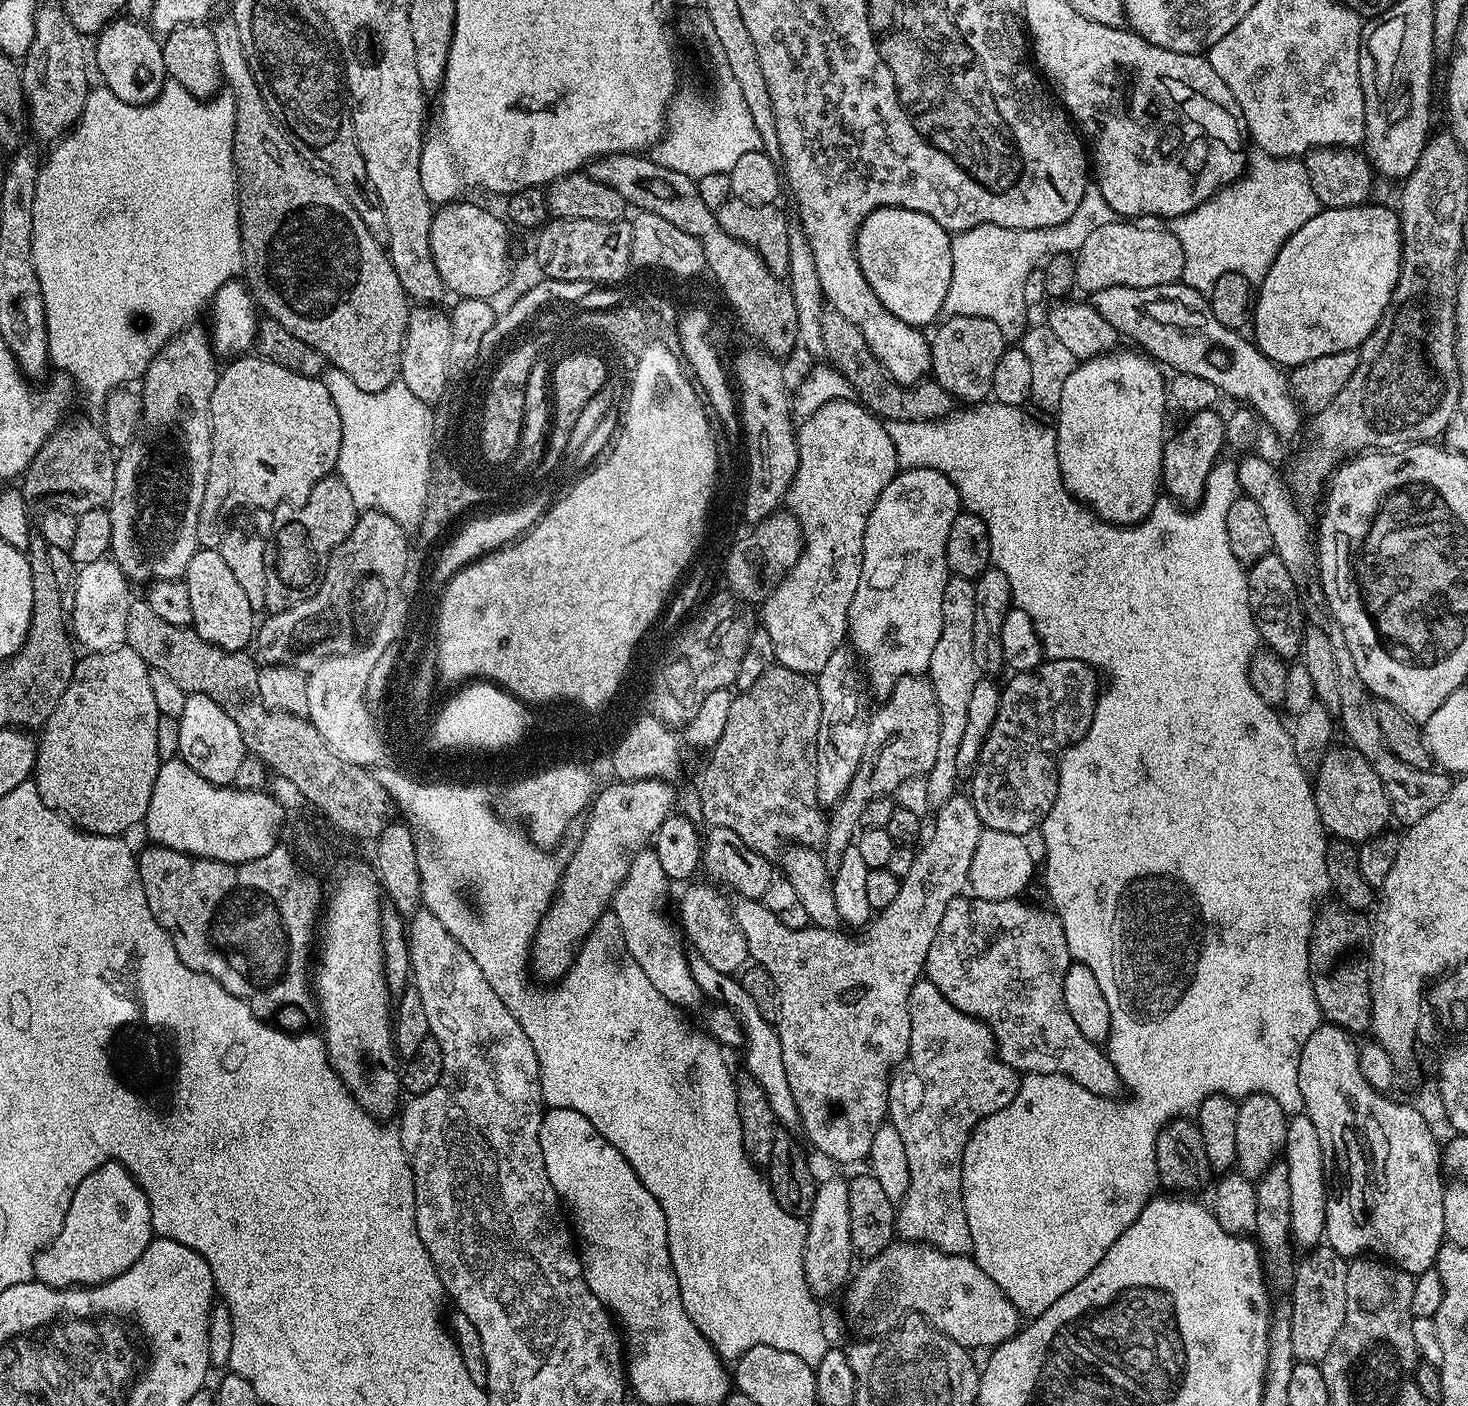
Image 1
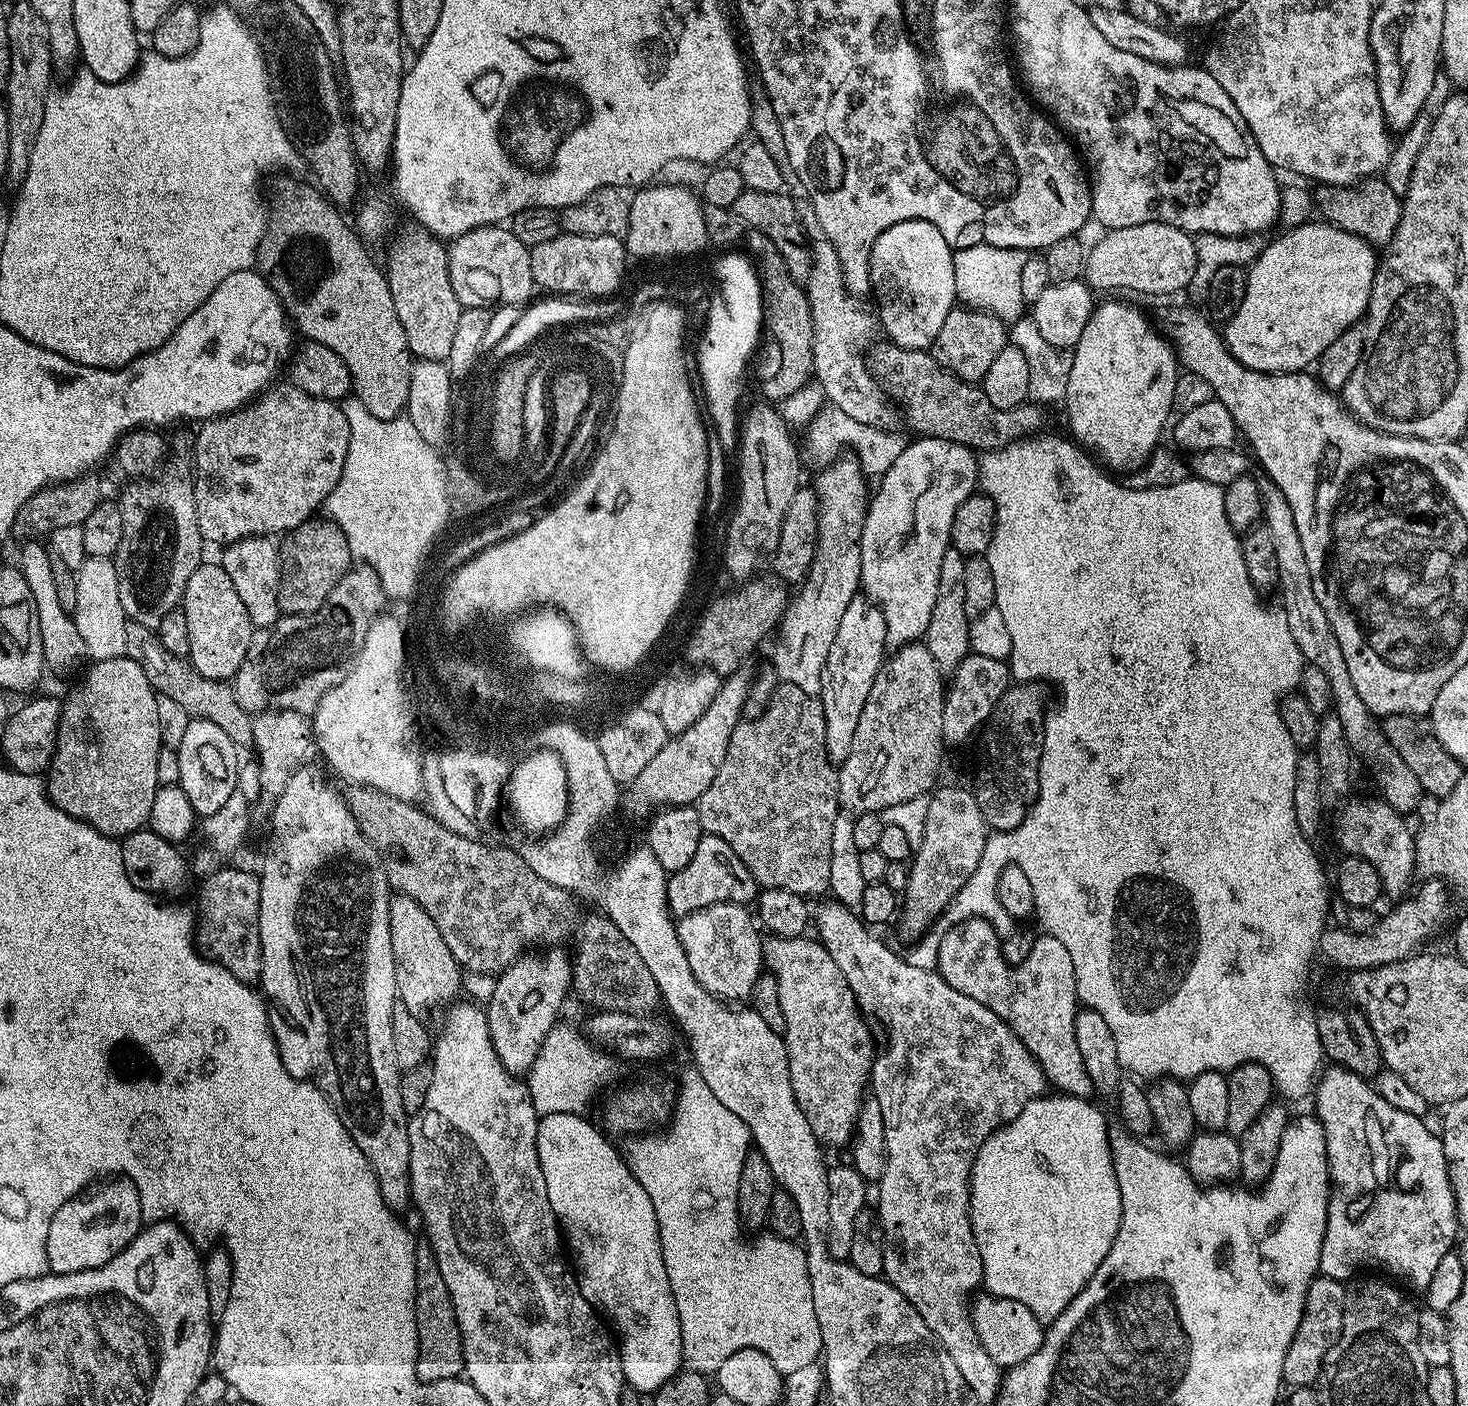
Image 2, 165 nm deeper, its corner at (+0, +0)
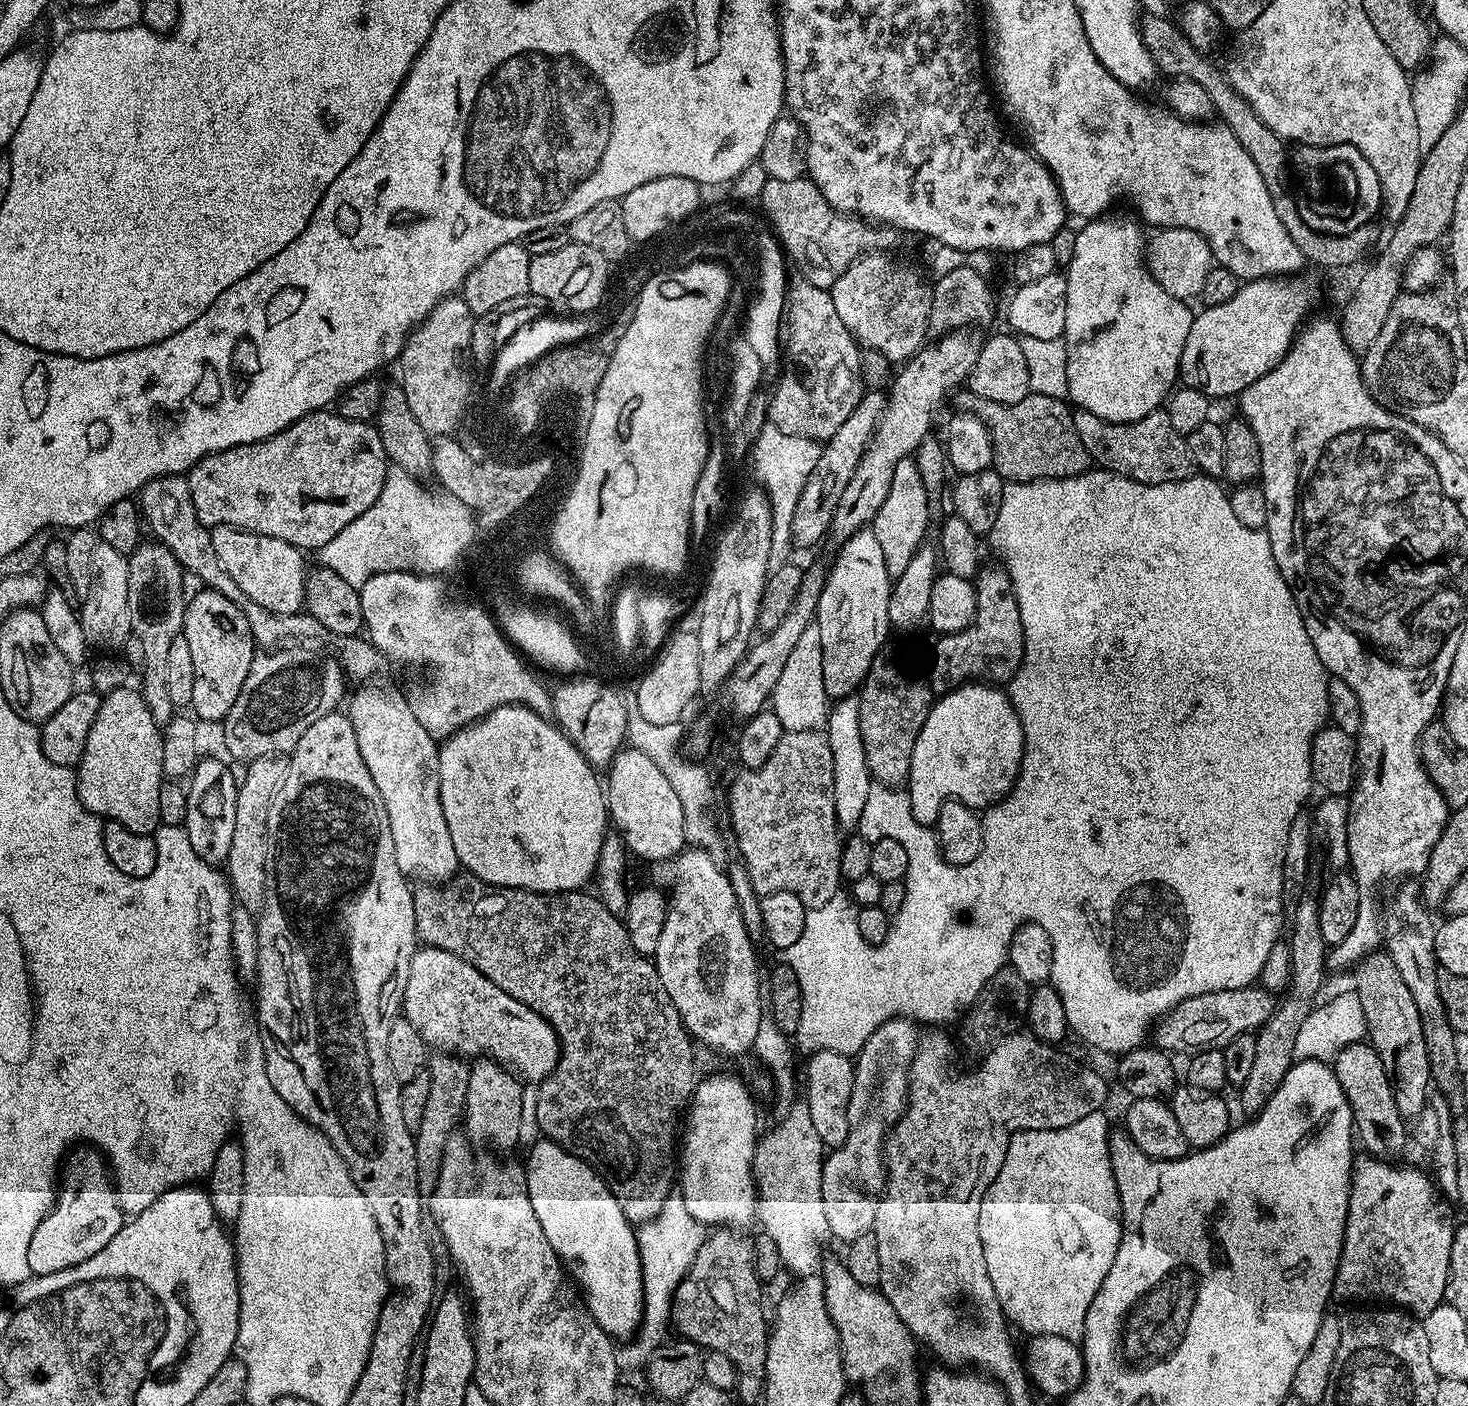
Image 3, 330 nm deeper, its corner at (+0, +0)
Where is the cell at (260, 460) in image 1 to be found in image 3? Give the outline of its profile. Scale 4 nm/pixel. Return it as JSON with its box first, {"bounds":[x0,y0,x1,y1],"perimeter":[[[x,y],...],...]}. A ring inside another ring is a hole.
{"bounds":[186,410,390,550],"perimeter":[[[321,410],[311,412],[309,416],[298,418],[298,422],[286,426],[284,430],[265,440],[259,440],[253,444],[234,446],[230,450],[222,450],[204,456],[193,468],[188,469],[186,475],[190,486],[190,498],[194,498],[194,510],[200,521],[210,530],[225,524],[226,526],[240,528],[244,532],[262,534],[270,538],[282,538],[282,542],[290,542],[295,548],[301,550],[309,550],[308,548],[318,550],[326,542],[330,542],[330,538],[334,538],[346,526],[350,526],[350,522],[354,522],[354,518],[358,518],[358,514],[364,514],[370,506],[374,506],[374,502],[378,500],[378,494],[382,494],[382,486],[388,477],[389,471],[390,461],[386,450],[382,446],[382,438],[369,421],[342,418],[339,411],[336,410]]]}

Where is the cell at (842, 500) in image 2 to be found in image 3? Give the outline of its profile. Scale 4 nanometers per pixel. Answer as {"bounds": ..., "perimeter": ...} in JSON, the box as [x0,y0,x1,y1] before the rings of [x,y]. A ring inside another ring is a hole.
{"bounds":[770,626,830,732],"perimeter":[[[815,626],[802,630],[802,638],[798,638],[778,678],[778,686],[774,686],[772,691],[770,711],[778,714],[778,722],[782,722],[785,732],[820,730],[827,725],[830,697],[826,694],[822,678],[822,638]]]}

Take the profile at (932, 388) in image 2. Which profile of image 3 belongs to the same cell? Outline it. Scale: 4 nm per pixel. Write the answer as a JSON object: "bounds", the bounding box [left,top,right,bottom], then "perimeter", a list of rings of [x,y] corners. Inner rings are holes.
{"bounds":[955,390,1090,484],"perimeter":[[[971,390],[957,391],[955,396],[956,404],[960,407],[957,409],[961,413],[977,416],[986,426],[992,439],[992,467],[1007,483],[1025,484],[1058,476],[1070,478],[1089,471],[1090,461],[1086,454],[1086,446],[1082,446],[1082,438],[1078,438],[1078,430],[1074,430],[1073,409],[1064,400],[1046,398],[1046,394],[1037,392],[1029,392],[1026,398],[1022,398],[1022,402],[1013,404],[990,402],[986,398],[978,398]]]}

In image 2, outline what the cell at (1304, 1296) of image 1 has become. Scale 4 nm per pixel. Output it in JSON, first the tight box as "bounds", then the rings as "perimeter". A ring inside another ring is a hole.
{"bounds":[1282,1275,1345,1389],"perimeter":[[[1317,1275],[1313,1280],[1306,1294],[1304,1317],[1294,1334],[1294,1342],[1290,1342],[1290,1350],[1286,1350],[1286,1362],[1282,1362],[1282,1381],[1289,1389],[1311,1388],[1319,1381],[1326,1354],[1342,1334],[1345,1291],[1341,1281],[1329,1276]]]}

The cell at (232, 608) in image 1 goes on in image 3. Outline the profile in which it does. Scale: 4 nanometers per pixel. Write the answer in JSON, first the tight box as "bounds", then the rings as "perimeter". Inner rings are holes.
{"bounds":[182,587,254,722],"perimeter":[[[210,587],[200,591],[204,592],[187,601],[182,631],[194,661],[194,698],[190,708],[197,721],[220,722],[241,693],[250,671],[254,641],[246,614],[238,605],[230,602],[226,594],[218,594]]]}

